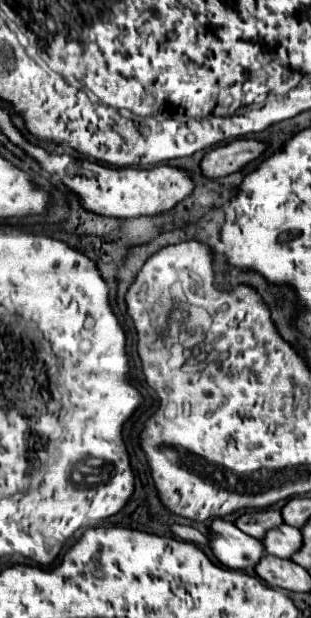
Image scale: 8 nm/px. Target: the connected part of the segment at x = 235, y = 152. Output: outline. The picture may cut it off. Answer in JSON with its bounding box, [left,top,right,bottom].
[201,140,265,178]

